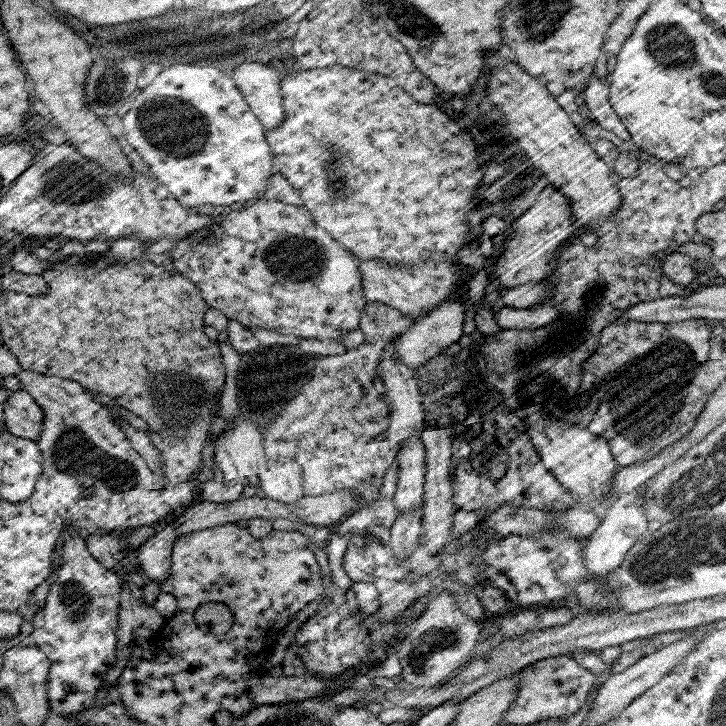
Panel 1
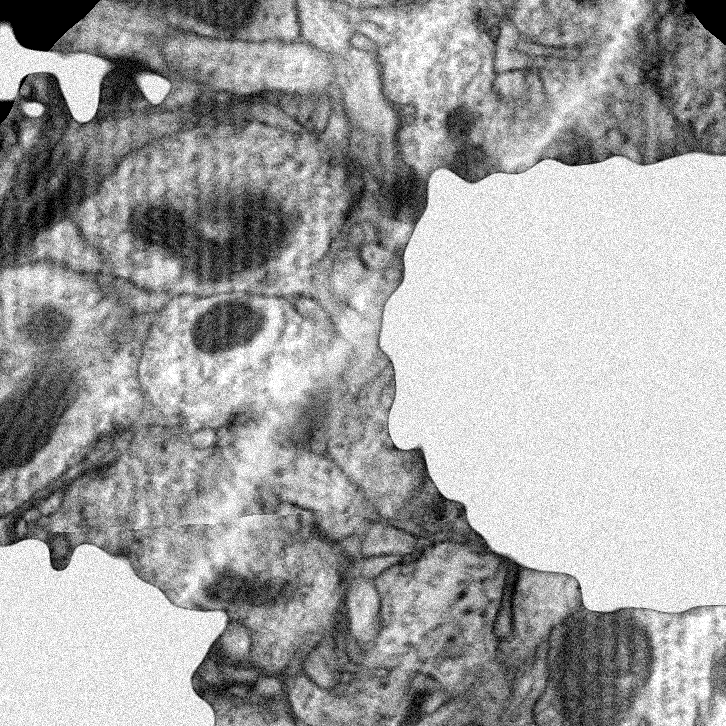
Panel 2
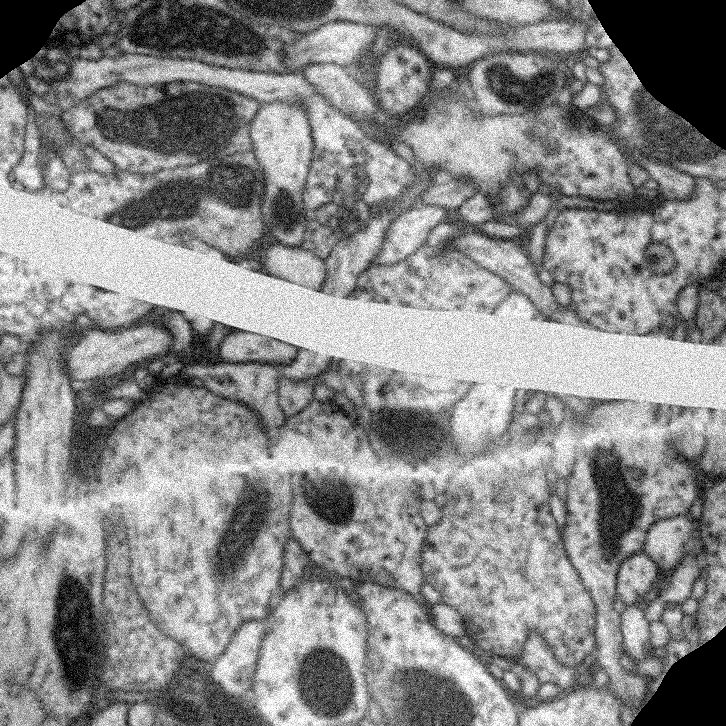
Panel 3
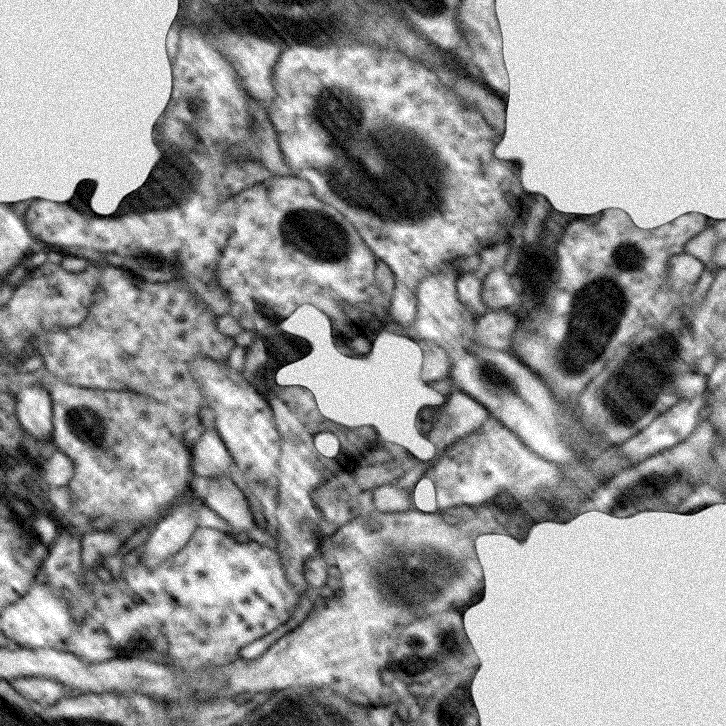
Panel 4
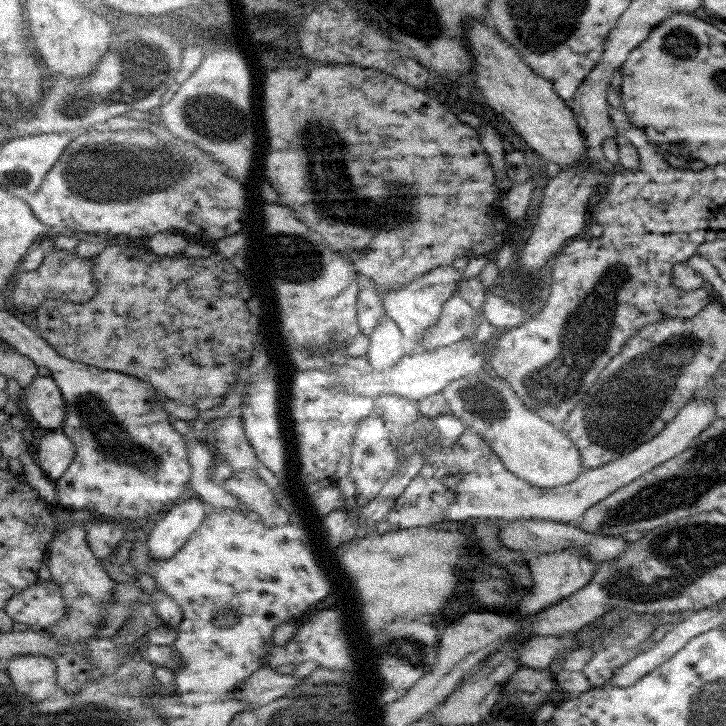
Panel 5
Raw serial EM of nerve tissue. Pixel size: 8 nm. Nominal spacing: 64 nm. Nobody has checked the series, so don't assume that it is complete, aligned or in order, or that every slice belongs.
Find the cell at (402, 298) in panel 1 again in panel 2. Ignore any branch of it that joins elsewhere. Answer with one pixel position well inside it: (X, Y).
(372, 296)

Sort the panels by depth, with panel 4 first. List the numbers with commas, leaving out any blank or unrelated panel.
4, 2, 5, 3, 1

